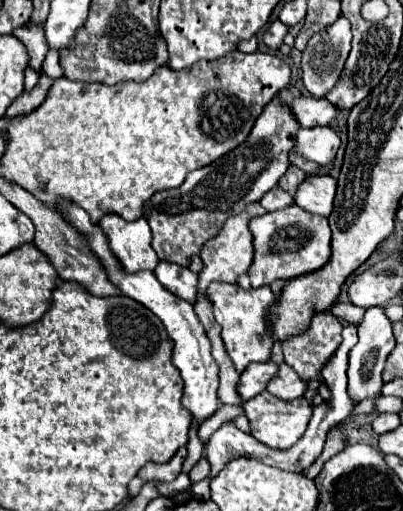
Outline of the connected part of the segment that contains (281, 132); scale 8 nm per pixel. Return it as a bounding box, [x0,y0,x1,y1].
[144,99,300,267]

